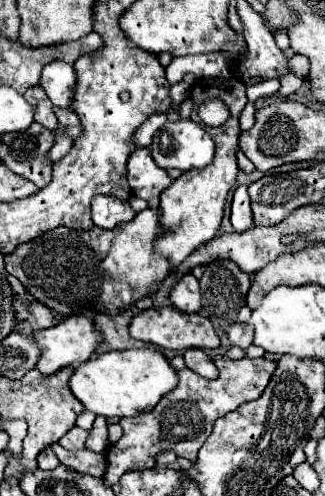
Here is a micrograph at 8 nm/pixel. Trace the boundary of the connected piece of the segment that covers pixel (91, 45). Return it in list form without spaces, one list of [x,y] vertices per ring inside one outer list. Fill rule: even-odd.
[[[91,33],[83,39],[83,55],[93,55],[95,51],[99,51],[103,47],[103,41],[97,33]]]

